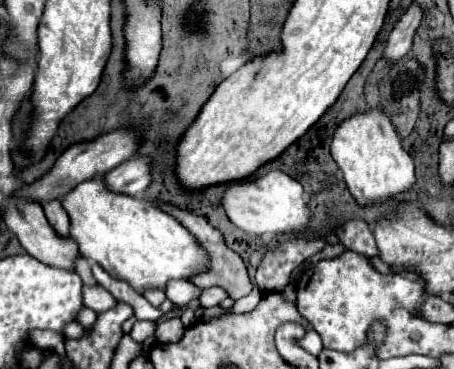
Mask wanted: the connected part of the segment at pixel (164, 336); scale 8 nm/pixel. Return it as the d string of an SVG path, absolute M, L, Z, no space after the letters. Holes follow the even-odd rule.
M173 318L162 322L157 326L155 336L157 340L161 343L177 343L184 332L184 325L180 318ZM177 320L176 328L160 328L160 327L170 327L170 321Z

